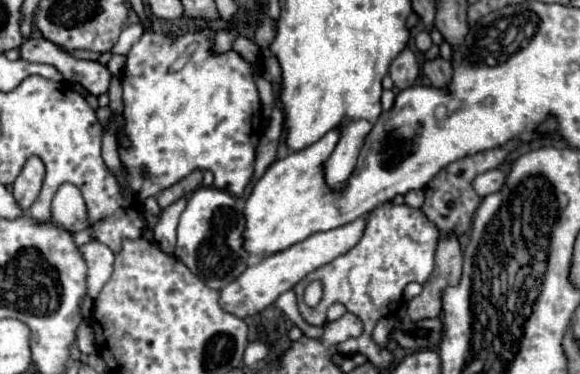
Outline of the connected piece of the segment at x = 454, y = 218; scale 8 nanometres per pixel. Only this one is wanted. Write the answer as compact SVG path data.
M511 140L507 144L503 144L501 148L493 148L493 150L485 150L485 152L477 152L477 154L469 154L461 160L455 160L451 164L447 164L445 168L439 170L439 174L427 184L425 190L425 204L421 208L421 212L427 216L427 220L431 220L441 234L449 234L453 232L455 236L463 236L471 230L471 222L475 216L475 210L481 204L481 196L473 190L473 180L487 172L487 170L495 170L503 164L503 160L515 150L519 148L521 142L519 140Z

